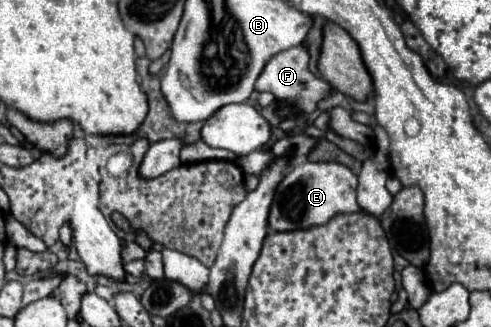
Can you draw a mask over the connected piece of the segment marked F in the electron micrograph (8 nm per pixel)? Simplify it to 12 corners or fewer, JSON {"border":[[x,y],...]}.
{"border":[[290,48],[266,64],[256,90],[312,114],[332,88]]}

